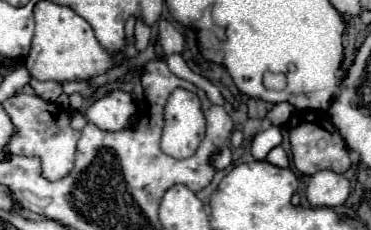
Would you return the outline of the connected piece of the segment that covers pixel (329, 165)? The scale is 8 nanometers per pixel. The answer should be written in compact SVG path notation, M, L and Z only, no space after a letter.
M289 121L289 141L293 165L303 175L313 175L321 169L345 173L351 167L349 149L327 121L323 125Z

